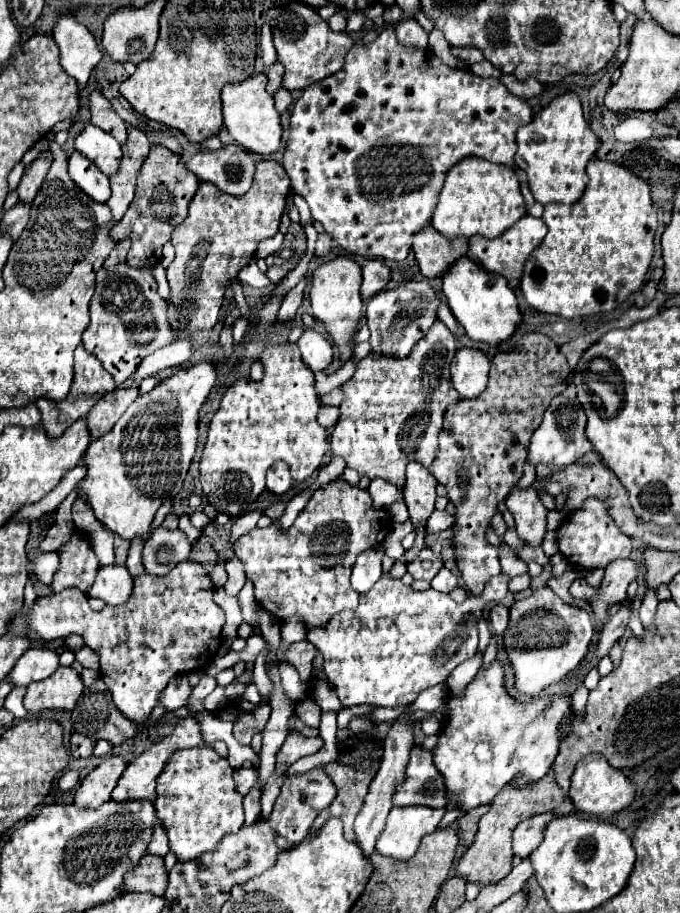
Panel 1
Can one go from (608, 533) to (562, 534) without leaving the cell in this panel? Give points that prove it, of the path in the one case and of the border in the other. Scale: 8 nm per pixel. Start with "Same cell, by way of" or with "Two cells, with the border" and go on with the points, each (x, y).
Same cell, by way of (599, 530)

